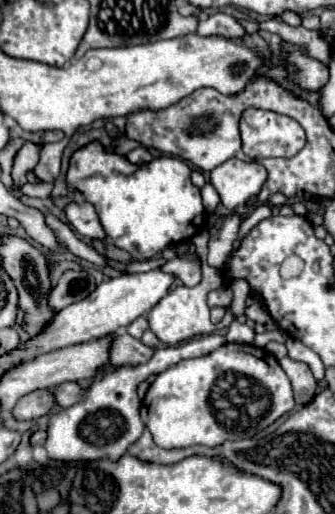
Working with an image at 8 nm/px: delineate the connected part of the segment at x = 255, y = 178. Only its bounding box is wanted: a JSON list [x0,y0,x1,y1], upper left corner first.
[211,159,267,211]

